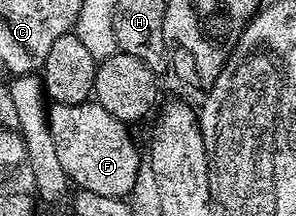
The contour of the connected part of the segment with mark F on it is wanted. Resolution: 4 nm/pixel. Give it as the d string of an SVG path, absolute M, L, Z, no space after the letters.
M95 101L78 105L52 103L48 107L48 132L54 137L58 165L62 165L69 180L81 191L119 199L131 196L140 179L140 151L128 131L129 124L110 117Z

